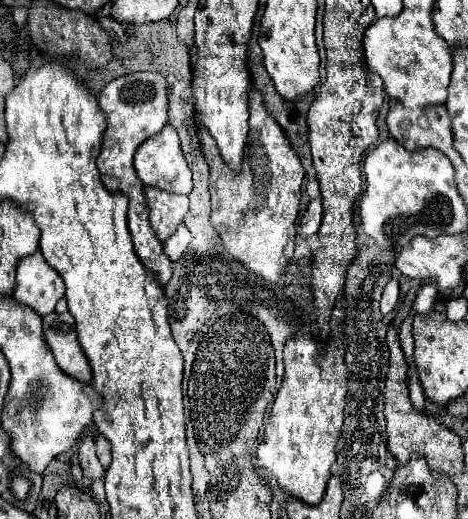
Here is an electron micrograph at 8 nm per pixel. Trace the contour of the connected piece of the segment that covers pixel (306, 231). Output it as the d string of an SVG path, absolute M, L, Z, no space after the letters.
M314 198L314 200L310 200L308 210L304 212L304 216L300 220L298 234L304 238L314 236L320 228L320 220L322 220L322 198Z

